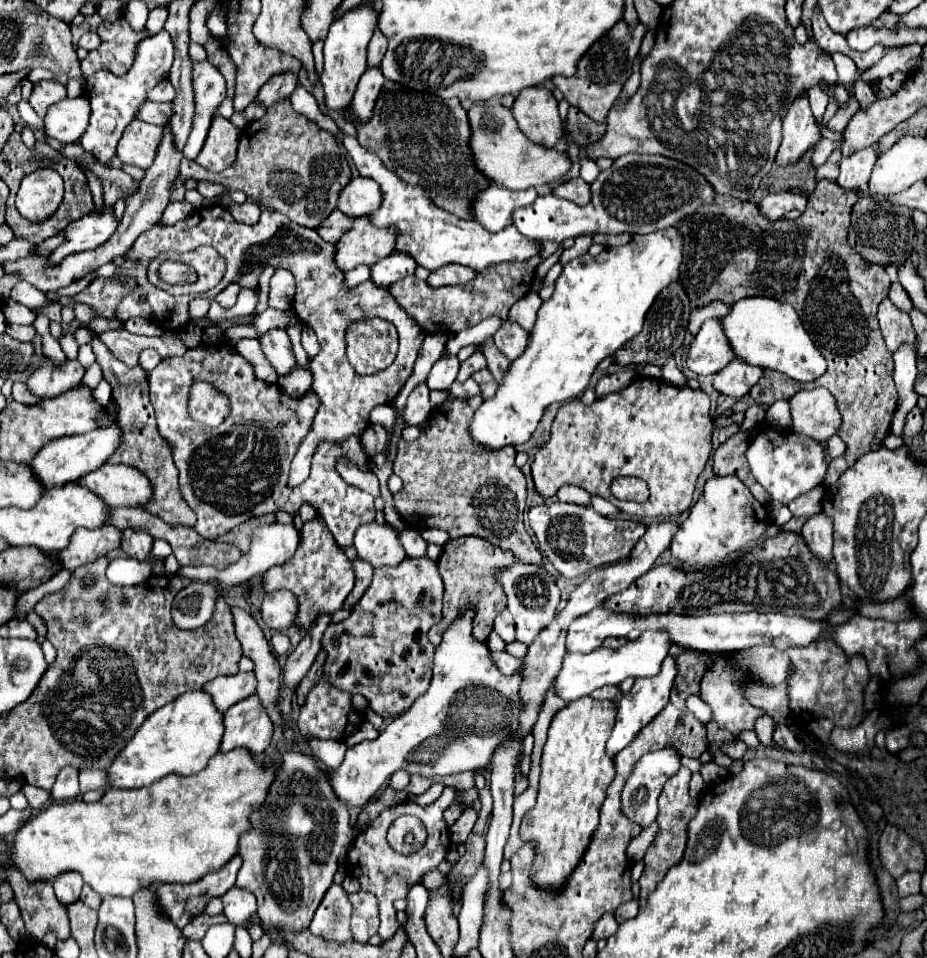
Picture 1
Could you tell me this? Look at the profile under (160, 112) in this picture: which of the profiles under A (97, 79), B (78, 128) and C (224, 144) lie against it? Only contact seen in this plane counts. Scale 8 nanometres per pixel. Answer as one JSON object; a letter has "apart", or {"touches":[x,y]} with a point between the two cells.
{"A":{"touches":[139,108]},"B":"apart","C":"apart"}

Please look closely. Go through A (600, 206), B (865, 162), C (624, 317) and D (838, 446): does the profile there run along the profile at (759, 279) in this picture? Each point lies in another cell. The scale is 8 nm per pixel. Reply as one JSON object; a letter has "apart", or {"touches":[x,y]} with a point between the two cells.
{"A":{"touches":[695,211]},"B":{"touches":[847,189]},"C":{"touches":[681,251]},"D":{"touches":[844,452]}}

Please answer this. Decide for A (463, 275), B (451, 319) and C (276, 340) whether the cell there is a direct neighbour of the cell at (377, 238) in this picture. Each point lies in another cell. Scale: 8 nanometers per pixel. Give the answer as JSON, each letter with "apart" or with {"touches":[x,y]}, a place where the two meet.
{"A":"apart","B":"apart","C":"apart"}

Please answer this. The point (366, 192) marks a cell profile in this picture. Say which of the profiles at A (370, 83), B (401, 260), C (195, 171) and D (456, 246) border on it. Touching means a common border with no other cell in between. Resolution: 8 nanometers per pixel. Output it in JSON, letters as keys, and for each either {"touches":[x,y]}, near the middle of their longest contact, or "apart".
{"A":"apart","B":"apart","C":{"touches":[340,192]},"D":{"touches":[380,191]}}

